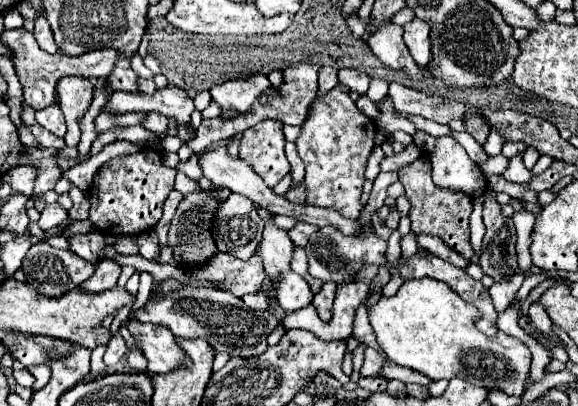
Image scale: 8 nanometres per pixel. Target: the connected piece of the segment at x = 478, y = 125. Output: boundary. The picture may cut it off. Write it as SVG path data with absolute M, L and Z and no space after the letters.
M472 116L472 120L466 120L464 118L464 124L466 124L466 132L470 132L476 138L476 142L484 144L484 140L486 140L486 136L490 132L488 126L480 118L476 118L476 116Z

